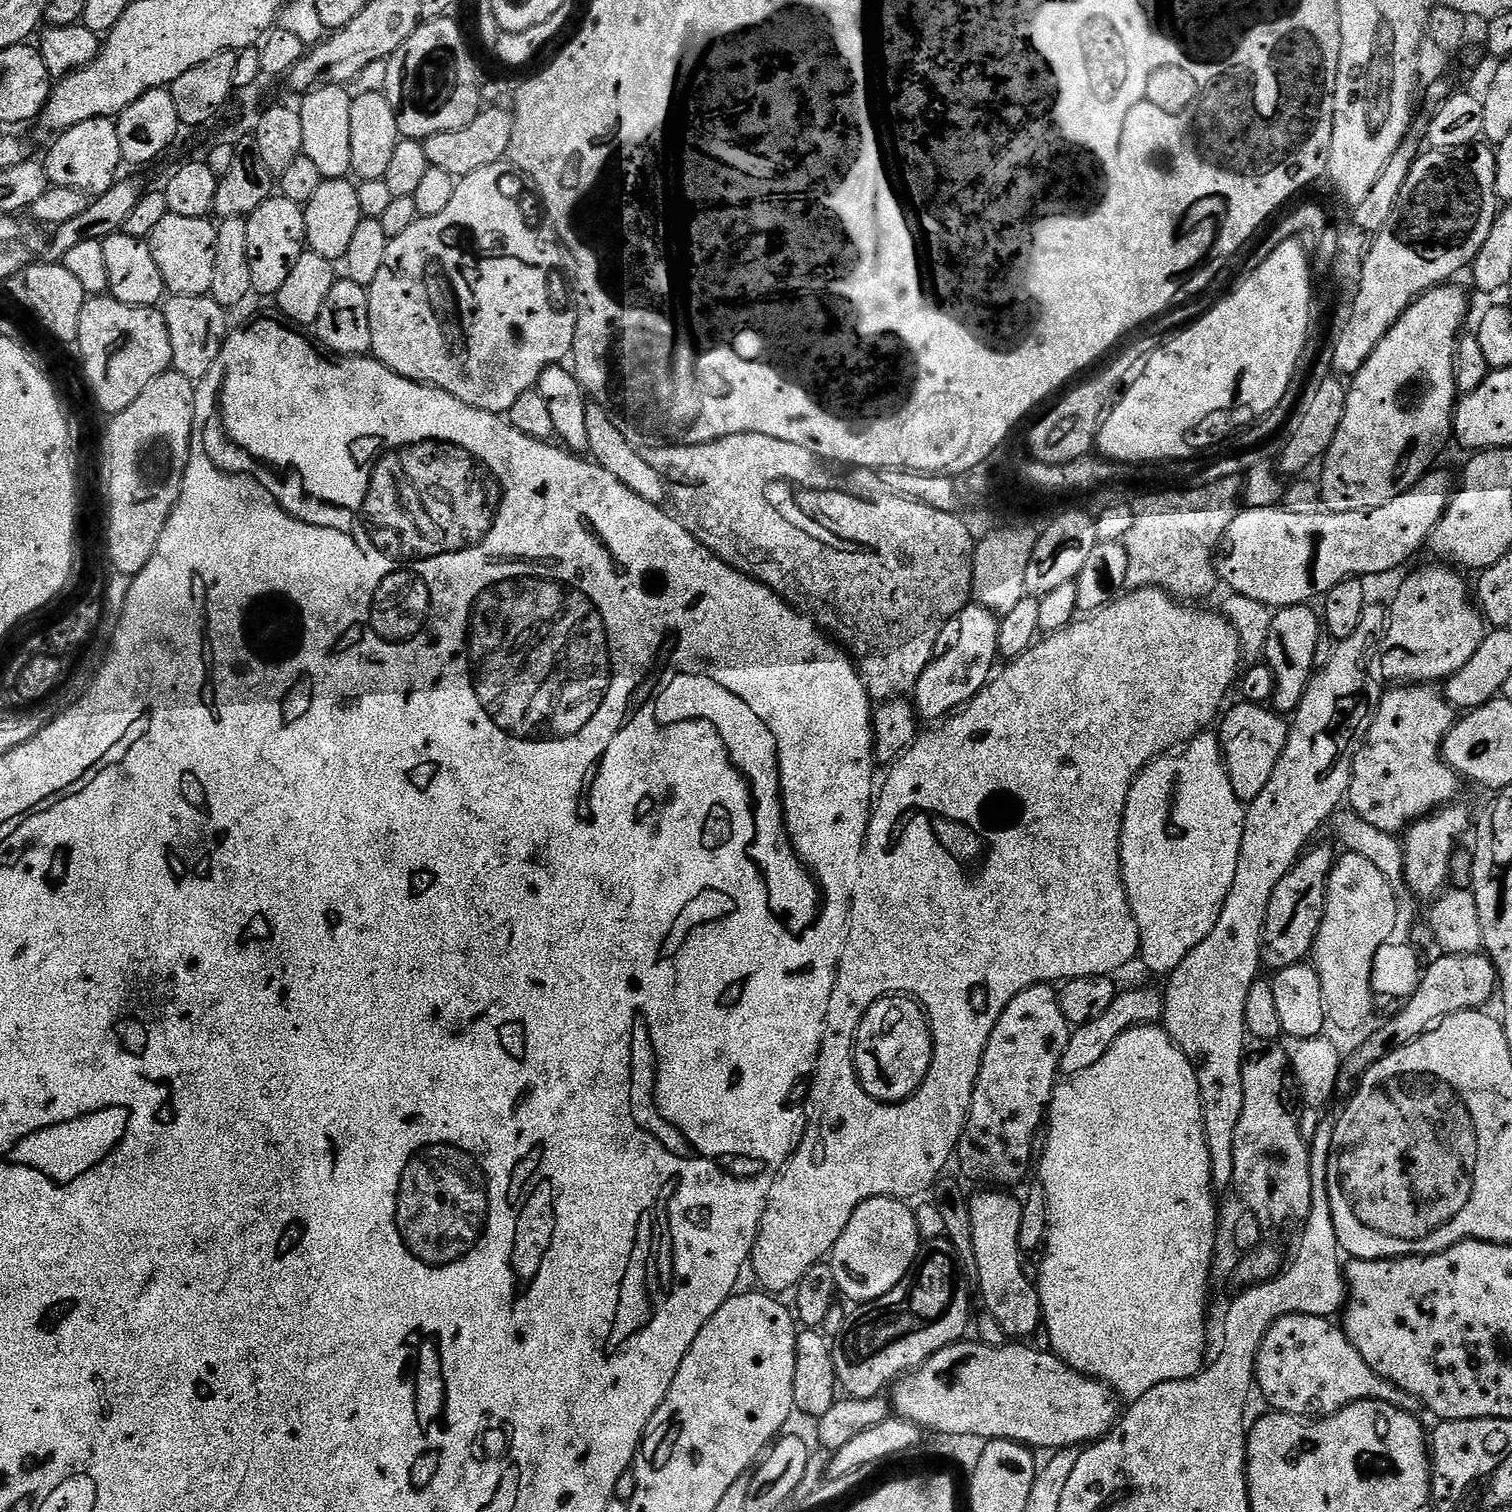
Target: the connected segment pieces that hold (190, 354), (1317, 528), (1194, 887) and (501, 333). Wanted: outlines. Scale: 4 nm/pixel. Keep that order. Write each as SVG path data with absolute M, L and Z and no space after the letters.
M169 295L163 301L162 311L166 318L166 326L170 330L172 368L193 382L199 382L203 376L210 374L210 366L218 362L218 354L230 331L229 313L222 306L218 306L218 302L214 302L211 295Z
M1429 471L1427 476L1423 476L1420 481L1410 490L1406 490L1402 494L1398 494L1398 498L1394 498L1390 502L1386 502L1377 508L1370 508L1367 512L1330 512L1321 510L1311 512L1310 514L1294 514L1287 512L1282 506L1274 508L1250 508L1245 507L1236 515L1234 522L1230 522L1230 526L1226 530L1226 534L1220 540L1220 547L1214 557L1216 562L1216 573L1219 574L1221 581L1225 585L1232 587L1231 591L1238 596L1245 596L1246 599L1254 603L1262 603L1272 610L1289 608L1290 606L1298 606L1299 604L1308 604L1312 599L1322 598L1330 590L1334 590L1334 586L1338 586L1338 582L1343 580L1351 580L1353 578L1369 578L1368 576L1380 576L1383 572L1392 572L1395 568L1400 568L1416 551L1427 545L1429 536L1438 526L1438 522L1444 516L1444 511L1448 509L1448 503L1452 501L1452 493L1454 484L1448 481L1448 476L1444 472Z
M1199 739L1190 740L1179 750L1171 754L1165 754L1158 760L1151 760L1142 769L1132 782L1132 789L1126 798L1126 810L1122 822L1122 834L1120 835L1120 871L1124 873L1124 885L1128 901L1132 907L1134 918L1138 922L1138 934L1140 935L1139 963L1144 963L1152 972L1164 972L1171 974L1172 971L1208 937L1210 930L1214 930L1214 922L1218 922L1222 906L1226 906L1226 894L1230 894L1230 886L1234 886L1234 874L1238 870L1238 854L1242 850L1242 830L1244 829L1245 801L1234 794L1234 786L1230 786L1230 774L1224 765L1223 752L1213 751L1212 764L1204 764L1204 752L1200 749Z
M501 162L498 164L491 164L490 166L482 166L482 170L474 170L474 174L466 174L459 177L456 182L456 189L454 190L454 198L450 198L450 203L440 211L439 214L433 216L422 216L419 220L414 222L414 226L409 226L403 234L398 234L398 238L389 240L386 246L386 258L382 262L382 270L378 270L378 278L374 278L374 282L367 288L368 301L370 302L370 334L372 335L372 351L371 355L375 359L380 360L390 370L394 370L394 374L398 374L407 380L413 380L419 384L430 384L433 388L441 388L446 390L446 394L454 394L454 398L458 398L458 402L466 402L466 406L474 406L478 410L486 410L487 412L494 412L497 414L507 414L510 406L514 406L514 402L518 402L518 398L522 398L522 394L533 391L536 384L540 381L542 370L559 365L561 362L569 359L572 347L574 346L574 330L576 329L576 313L568 310L568 312L559 312L558 309L552 305L552 296L548 293L548 275L552 272L552 267L555 266L556 260L550 253L544 252L544 248L540 245L540 236L534 229L528 225L528 220L524 217L524 212L507 196L506 193L500 189L500 183L507 178L508 175L513 175L514 169L511 163Z

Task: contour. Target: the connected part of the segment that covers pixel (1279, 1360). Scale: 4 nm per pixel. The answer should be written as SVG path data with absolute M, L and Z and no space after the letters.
M1283 1316L1270 1326L1256 1359L1255 1387L1264 1395L1273 1412L1285 1412L1301 1418L1323 1418L1363 1400L1381 1400L1404 1412L1421 1411L1418 1398L1406 1394L1384 1380L1354 1350L1350 1338L1339 1323L1327 1316Z

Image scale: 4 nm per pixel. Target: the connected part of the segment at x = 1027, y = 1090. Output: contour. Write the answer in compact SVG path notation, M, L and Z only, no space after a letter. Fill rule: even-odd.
M1036 984L1022 990L1022 994L1006 1006L990 1034L980 1077L974 1086L968 1121L956 1145L954 1156L959 1161L961 1177L1000 1190L1012 1190L1015 1184L1027 1178L1028 1167L1034 1164L1032 1143L1052 1103L1060 1059L1069 1035L1070 1025L1060 1009L1055 987Z

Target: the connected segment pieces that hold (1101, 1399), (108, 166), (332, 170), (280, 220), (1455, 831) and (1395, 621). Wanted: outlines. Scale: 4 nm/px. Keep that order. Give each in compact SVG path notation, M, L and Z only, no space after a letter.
M961 1342L951 1344L938 1354L934 1354L925 1362L921 1368L915 1372L905 1375L903 1378L895 1381L894 1387L890 1392L890 1403L894 1409L895 1415L902 1420L908 1420L916 1424L921 1430L927 1430L929 1433L941 1432L942 1434L970 1434L977 1435L978 1438L990 1440L1013 1440L1019 1444L1027 1444L1033 1450L1039 1448L1048 1448L1047 1450L1059 1450L1062 1448L1080 1448L1089 1442L1101 1440L1111 1432L1117 1420L1122 1415L1122 1404L1115 1392L1111 1391L1107 1384L1096 1380L1093 1376L1084 1376L1078 1370L1071 1368L1066 1362L1062 1362L1051 1351L1039 1352L1036 1348L1027 1348L1024 1342L1005 1342L1000 1348L991 1348L988 1344L979 1342Z
M103 116L90 118L90 122L78 122L78 126L59 133L53 140L56 141L53 142L48 157L43 157L42 160L48 171L49 185L78 190L89 198L95 198L106 194L106 190L116 184L121 175L122 161L115 119Z
M339 84L312 89L298 104L302 118L302 155L318 165L326 180L343 180L352 172L350 162L350 106L353 93Z
M274 194L266 202L262 202L262 206L258 206L258 210L254 210L252 215L247 217L247 246L250 254L250 278L252 279L252 291L258 297L268 296L275 297L278 290L282 290L286 278L290 278L290 270L294 270L294 262L298 262L298 258L302 258L302 254L306 250L306 218L304 217L303 207L294 202L290 202L290 198Z
M1460 802L1445 806L1430 816L1423 816L1408 825L1402 836L1404 846L1404 884L1425 902L1439 897L1449 887L1452 874L1452 858L1458 851L1460 839L1470 832L1468 812Z
M1432 562L1429 568L1412 572L1401 582L1396 597L1390 603L1388 629L1380 644L1378 672L1385 681L1393 680L1391 683L1396 686L1443 682L1458 670L1462 670L1462 666L1466 666L1470 658L1474 658L1486 635L1486 621L1479 607L1470 599L1470 584L1459 575L1463 576L1455 567Z

